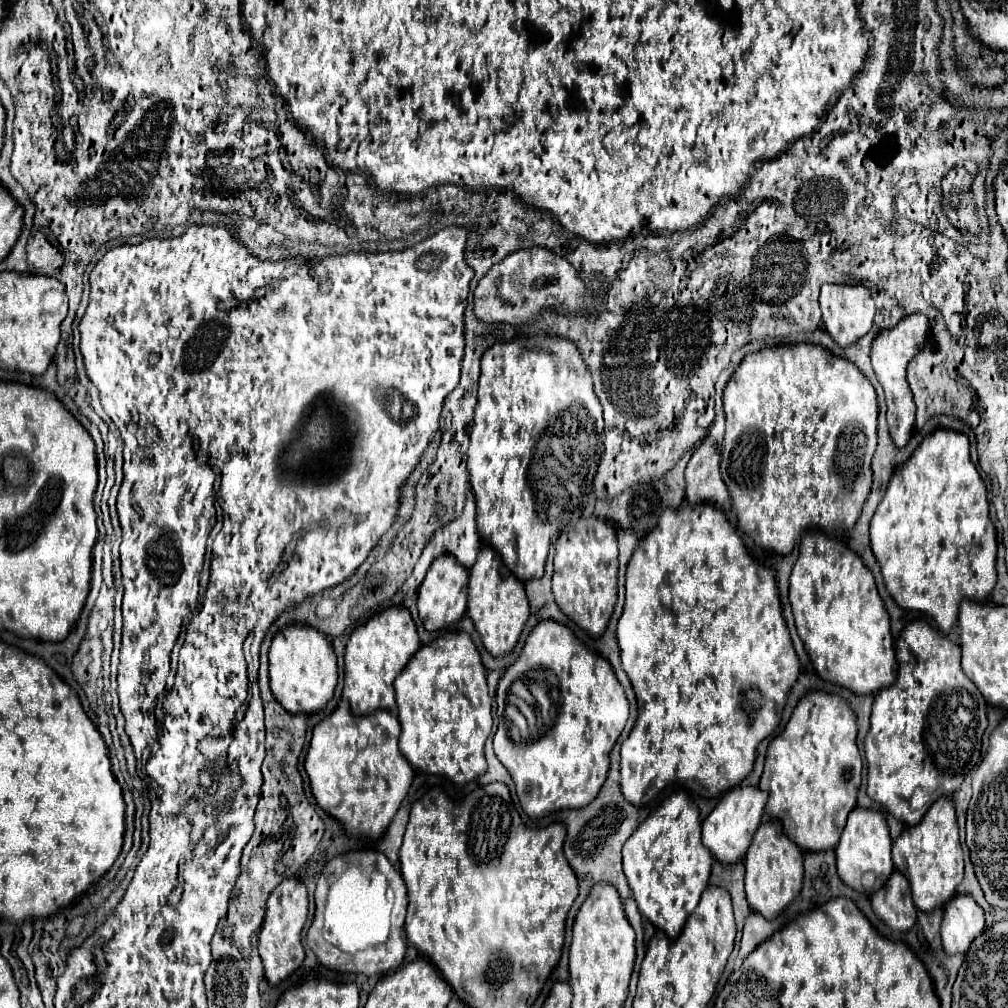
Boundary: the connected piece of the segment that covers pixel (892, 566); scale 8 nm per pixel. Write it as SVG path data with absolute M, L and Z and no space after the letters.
M934 430L914 450L906 464L894 470L884 498L870 522L870 542L888 592L898 606L932 616L942 632L958 620L962 598L984 602L996 586L996 530L988 512L986 486L970 460L970 440L954 430Z

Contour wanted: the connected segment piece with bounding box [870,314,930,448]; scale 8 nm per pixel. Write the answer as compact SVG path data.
M910 314L910 316L902 318L894 328L882 330L876 336L876 340L872 342L872 352L870 352L872 368L874 368L878 382L882 384L884 394L886 394L886 406L888 406L886 420L888 420L890 436L894 440L896 448L906 446L906 442L912 434L912 428L914 428L914 410L916 408L914 408L914 402L912 402L912 392L910 392L908 382L906 382L906 366L908 366L910 358L926 344L928 332L930 332L928 318L922 316L922 314Z

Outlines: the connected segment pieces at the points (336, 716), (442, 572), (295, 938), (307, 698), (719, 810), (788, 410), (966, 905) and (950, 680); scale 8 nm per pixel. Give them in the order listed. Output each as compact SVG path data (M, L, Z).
M346 700L314 726L304 768L318 806L342 822L348 834L380 838L408 794L414 768L398 750L398 736L400 722L388 710L356 716Z
M438 556L432 562L422 586L418 588L418 612L424 628L432 632L460 620L466 612L466 602L468 602L468 570L462 568L462 564L454 560L454 556Z
M286 878L282 880L268 898L264 924L258 938L258 950L264 964L264 976L274 986L288 978L294 970L298 970L304 962L304 948L302 948L302 928L308 918L308 892L302 880Z
M288 624L284 626L270 644L270 688L274 698L288 712L312 714L326 706L334 696L338 682L338 662L328 638L306 624Z
M734 786L730 792L724 792L718 806L710 812L710 816L702 824L702 842L710 848L714 858L722 864L732 864L744 858L754 832L760 826L760 818L764 806L768 802L768 792L762 792L758 786Z
M786 344L786 346L774 346L774 348L762 348L758 352L748 354L732 378L728 380L724 388L724 414L726 414L726 434L724 434L724 446L722 446L722 462L720 462L720 474L724 484L728 486L728 492L732 496L732 504L736 508L736 520L738 528L748 534L756 546L764 550L772 550L776 554L790 554L796 540L804 530L820 528L822 532L830 536L842 536L848 530L854 528L862 506L870 494L872 486L872 470L870 462L876 450L876 418L878 418L878 406L876 406L876 390L870 384L862 372L850 360L838 358L818 346L812 344Z
M956 894L944 906L942 946L946 954L964 954L972 940L984 930L984 912L968 894Z
M916 620L902 630L900 638L896 640L896 658L898 678L892 686L876 692L870 716L870 732L864 742L868 762L868 796L874 802L886 806L886 810L906 826L914 826L922 820L928 808L924 806L916 812L910 810L910 796L918 788L928 794L934 794L940 788L940 796L950 796L954 790L960 788L964 776L978 764L982 734L988 726L988 704L960 668L960 646L936 632L924 620Z

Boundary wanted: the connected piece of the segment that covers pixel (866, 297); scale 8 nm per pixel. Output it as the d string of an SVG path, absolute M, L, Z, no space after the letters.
M824 284L820 290L820 308L822 308L824 330L842 348L854 344L872 328L874 312L876 312L870 290L864 286L848 286L848 284Z

